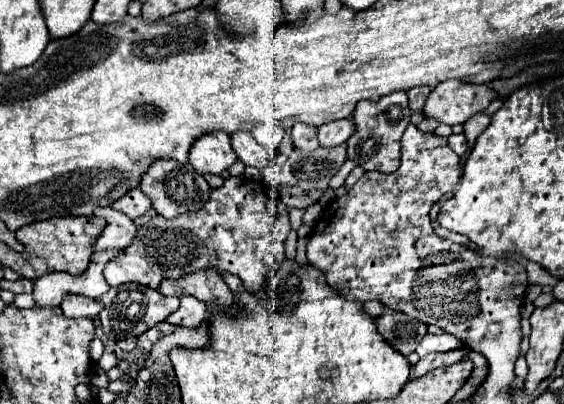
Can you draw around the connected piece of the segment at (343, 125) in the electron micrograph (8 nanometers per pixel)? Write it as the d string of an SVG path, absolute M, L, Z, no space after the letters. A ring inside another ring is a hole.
M336 120L336 122L326 122L318 126L318 142L324 148L332 148L336 144L346 142L354 132L352 120Z

